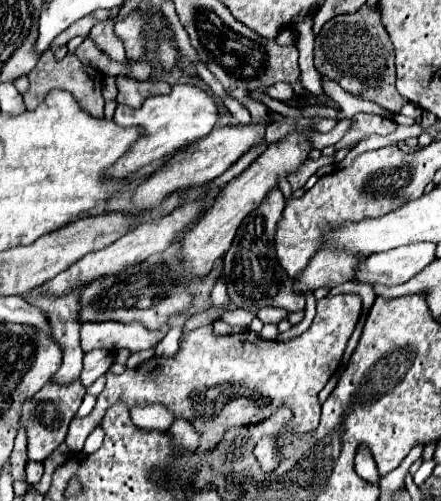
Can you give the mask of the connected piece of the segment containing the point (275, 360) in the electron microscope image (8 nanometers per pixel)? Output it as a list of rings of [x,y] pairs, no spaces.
[[[339,294],[339,296],[329,296],[317,302],[317,314],[307,332],[301,336],[289,340],[289,342],[271,342],[263,340],[259,334],[245,330],[241,334],[229,334],[229,336],[217,336],[213,332],[213,326],[203,326],[193,332],[185,340],[181,340],[181,348],[175,356],[171,358],[151,358],[143,366],[135,370],[125,370],[121,376],[115,376],[113,372],[107,372],[107,384],[103,392],[97,396],[97,404],[91,410],[89,416],[81,420],[73,420],[65,438],[65,444],[73,452],[81,452],[85,438],[93,432],[93,428],[101,422],[105,410],[113,406],[117,400],[123,400],[127,406],[139,402],[161,402],[169,406],[175,412],[175,418],[187,418],[191,420],[199,432],[203,432],[201,444],[197,452],[205,452],[211,446],[217,446],[221,442],[223,432],[231,426],[247,426],[247,424],[257,424],[273,414],[275,408],[281,404],[287,404],[293,410],[294,418],[292,429],[294,434],[304,434],[313,430],[319,424],[321,416],[321,404],[319,404],[318,394],[331,378],[331,374],[337,370],[341,352],[347,346],[349,336],[355,330],[355,324],[361,314],[361,298],[355,294]]]

